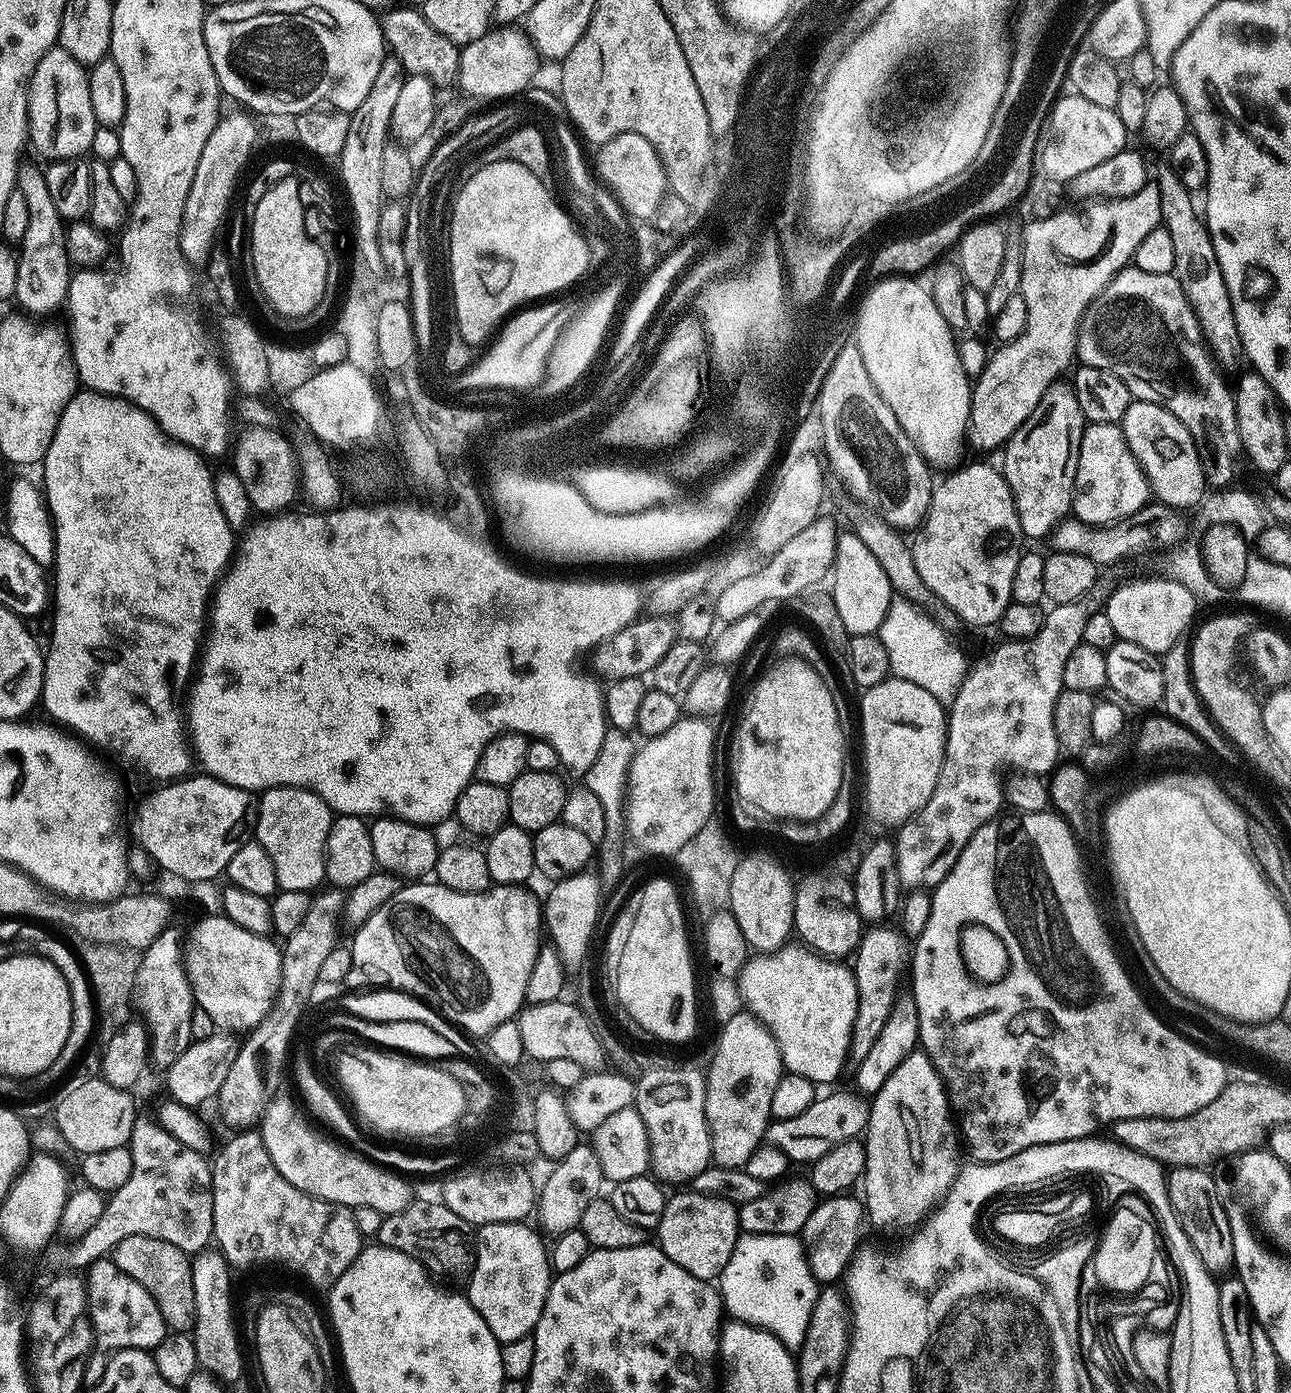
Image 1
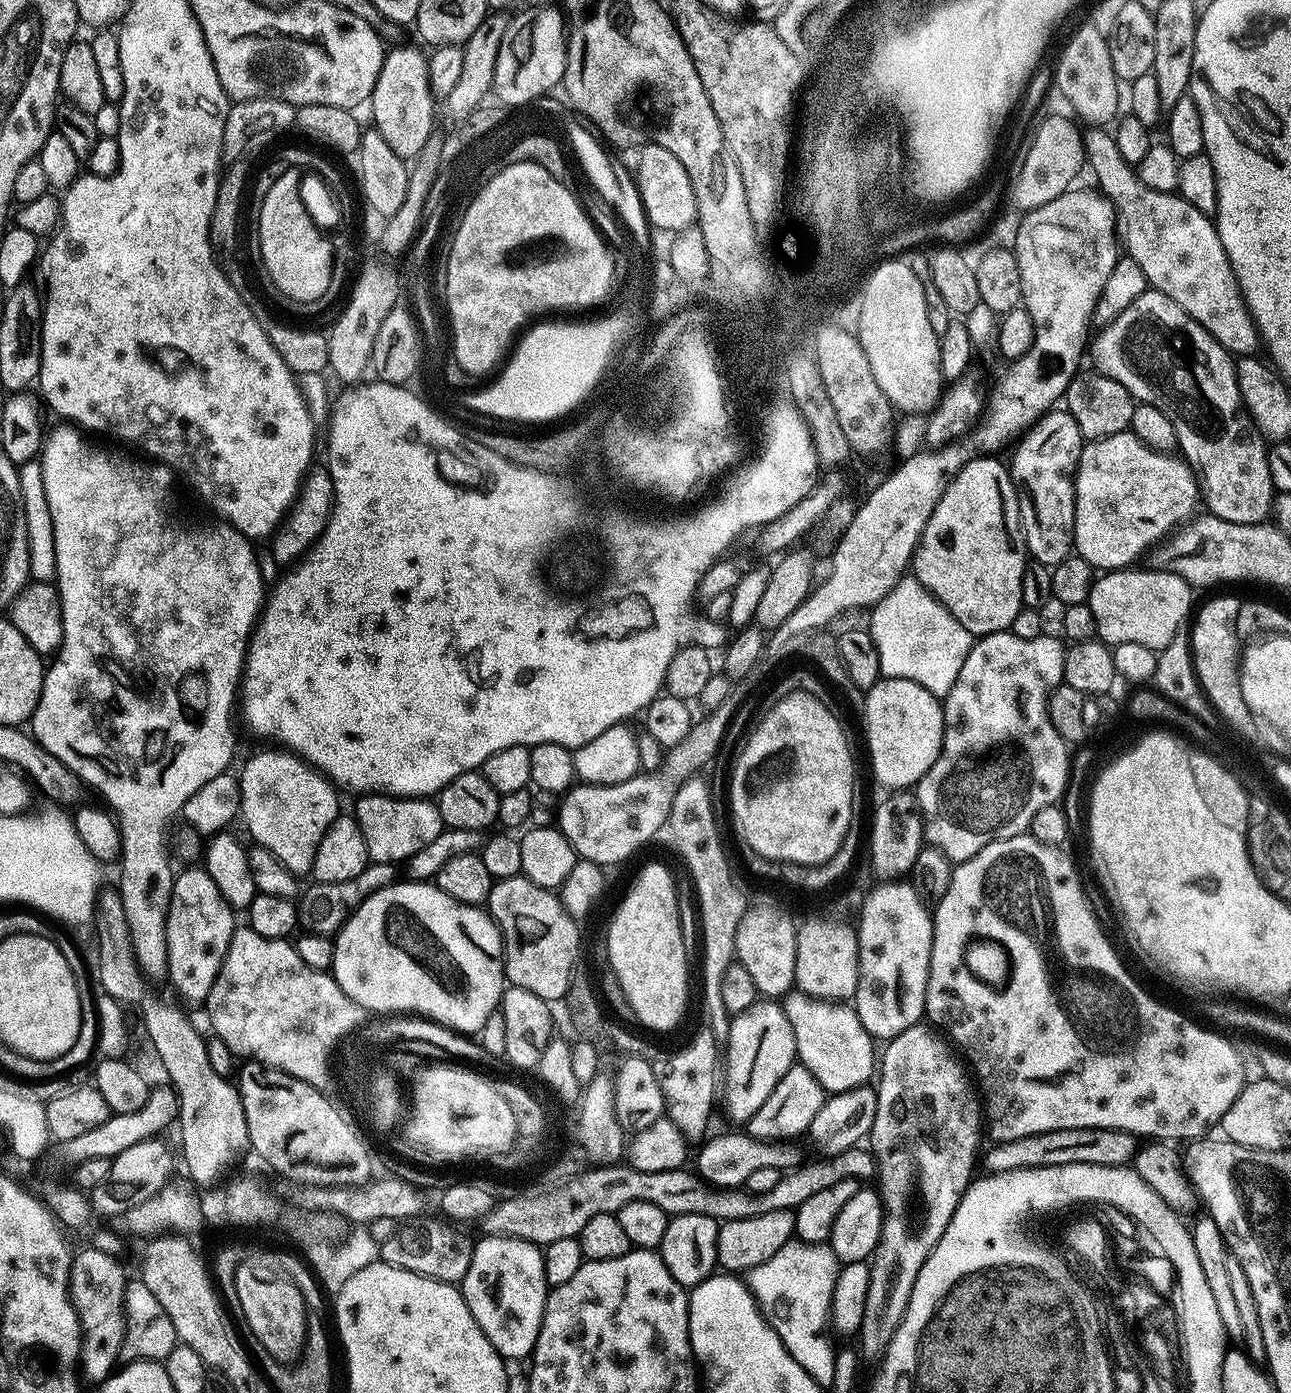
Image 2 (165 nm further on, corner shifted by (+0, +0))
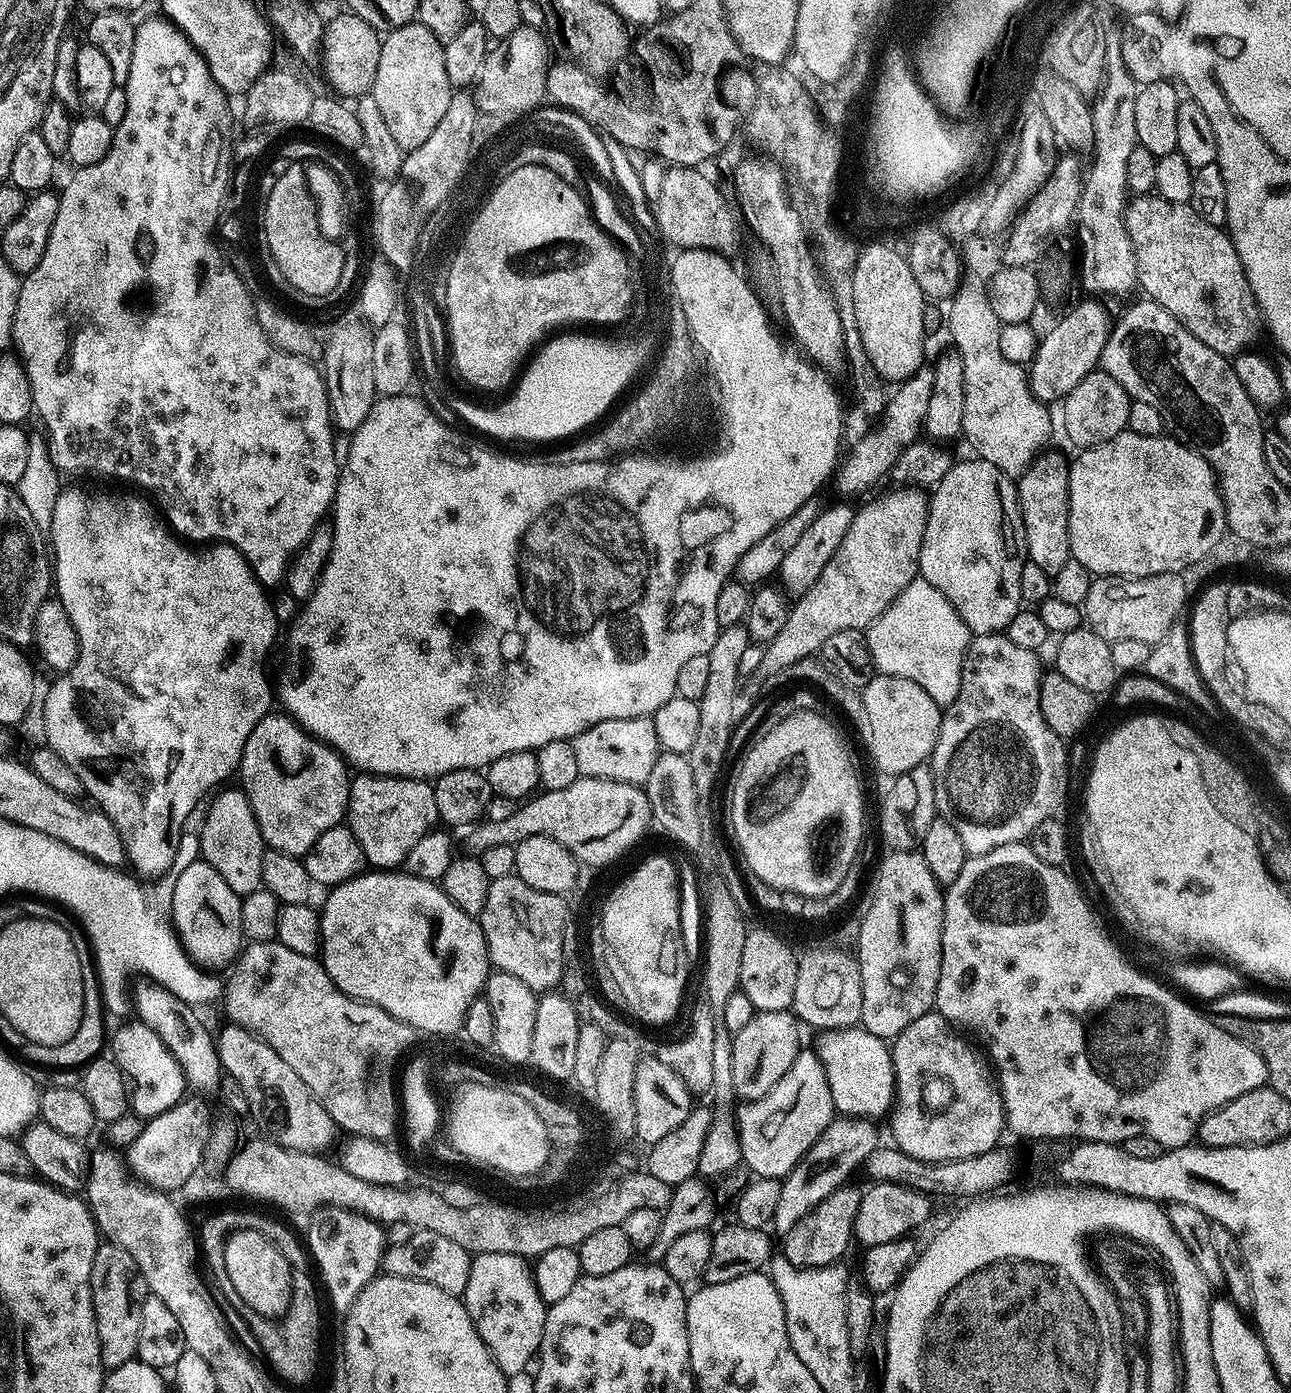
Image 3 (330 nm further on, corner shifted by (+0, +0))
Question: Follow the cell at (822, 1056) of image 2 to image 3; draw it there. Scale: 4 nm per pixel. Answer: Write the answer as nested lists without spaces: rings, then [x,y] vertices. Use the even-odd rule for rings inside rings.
[[[863,1026],[850,1028],[833,1028],[819,1033],[814,1051],[824,1064],[830,1082],[830,1094],[834,1098],[837,1113],[844,1118],[874,1118],[870,1116],[889,1115],[896,1095],[896,1071],[892,1065],[892,1053],[889,1045],[874,1034],[867,1032]]]

